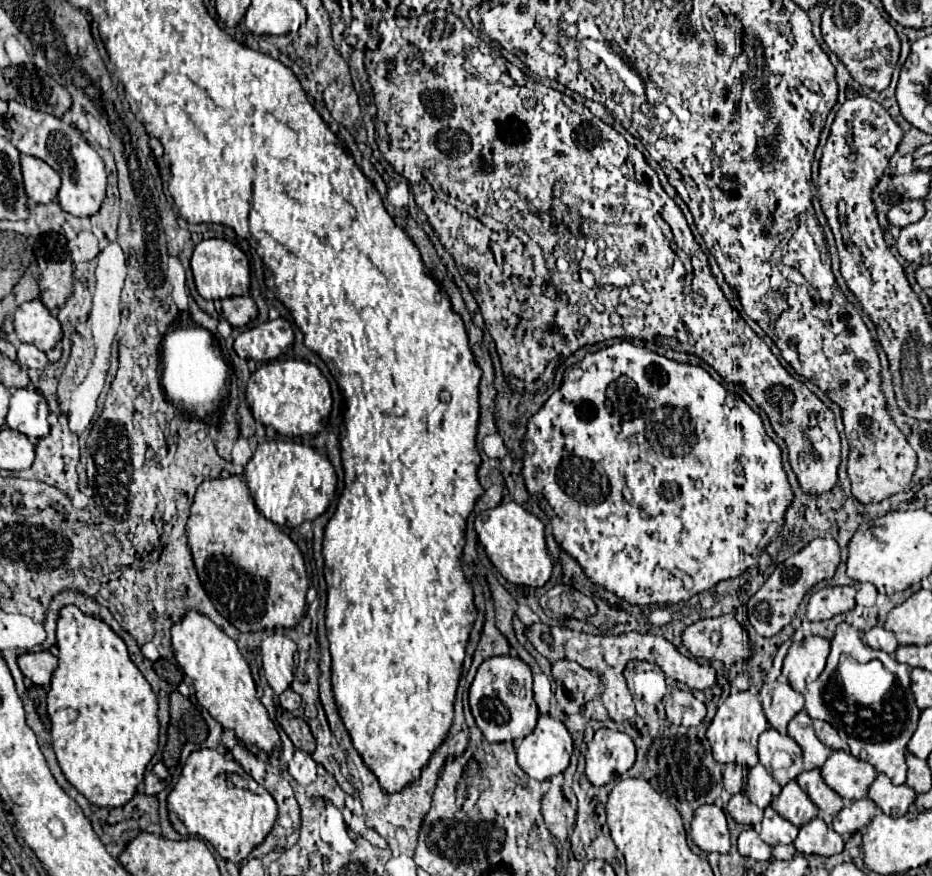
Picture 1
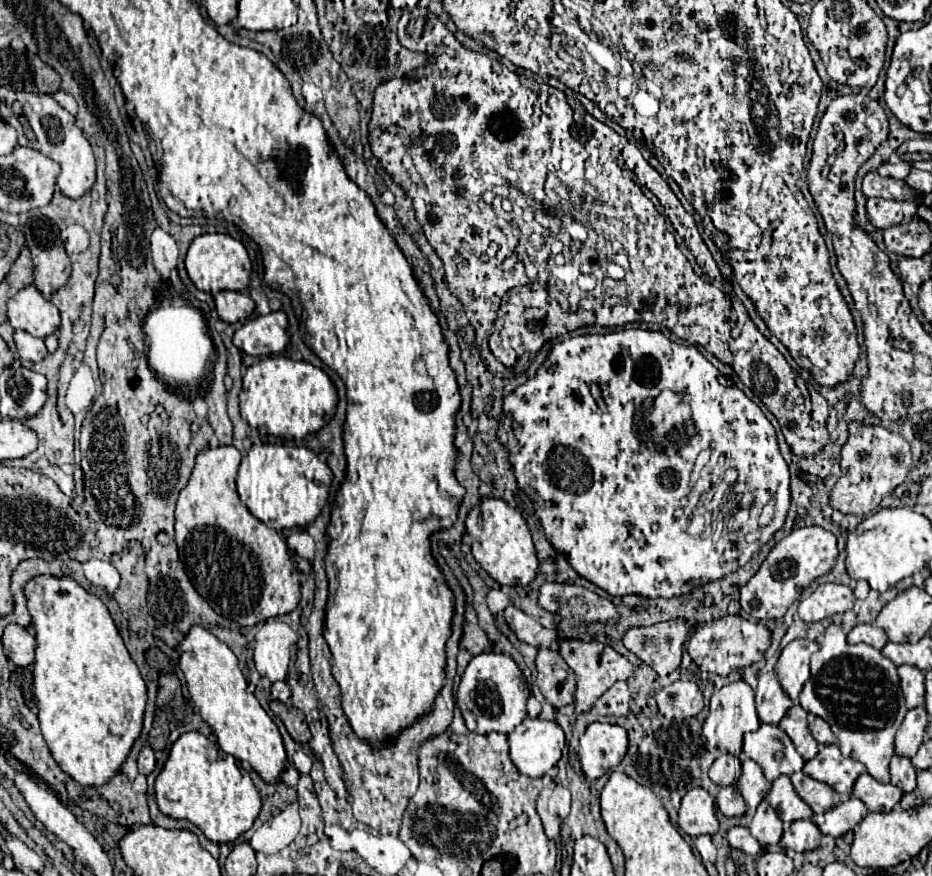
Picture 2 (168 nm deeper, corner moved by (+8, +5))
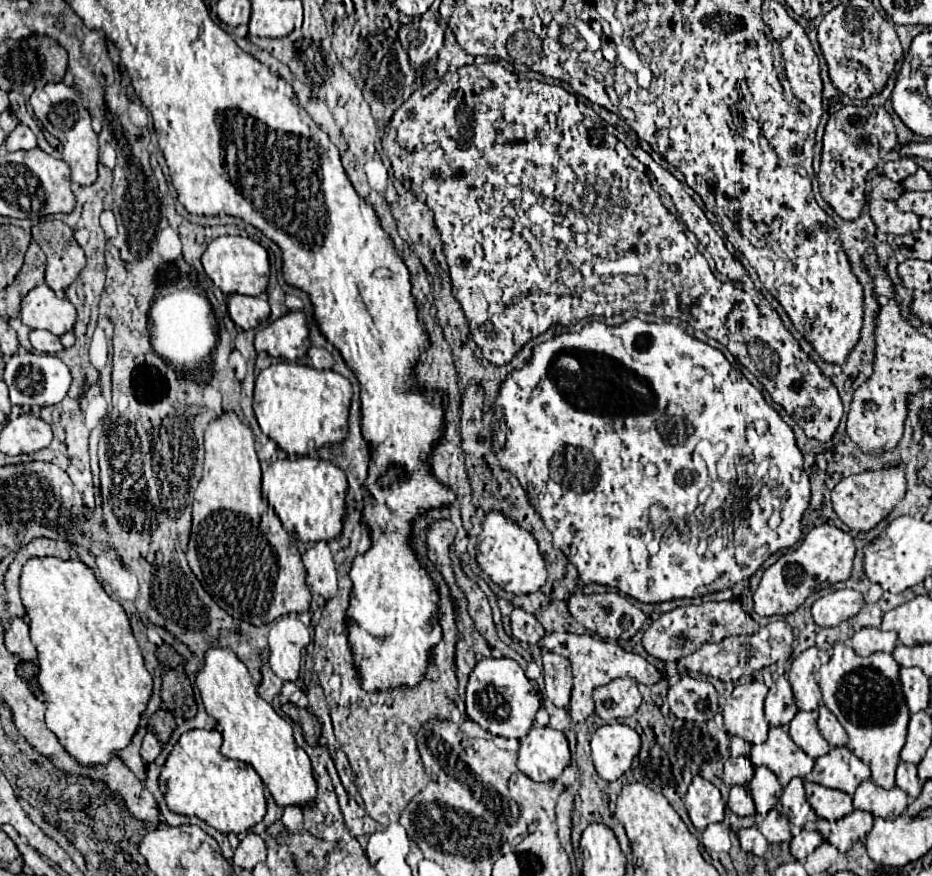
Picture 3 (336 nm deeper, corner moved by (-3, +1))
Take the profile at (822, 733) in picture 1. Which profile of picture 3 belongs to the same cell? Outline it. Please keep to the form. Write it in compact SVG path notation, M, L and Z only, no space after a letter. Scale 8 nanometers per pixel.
M820 705L820 717L818 717L818 729L822 737L832 745L832 747L842 747L848 741L848 735L844 727L838 723L838 719L824 707Z

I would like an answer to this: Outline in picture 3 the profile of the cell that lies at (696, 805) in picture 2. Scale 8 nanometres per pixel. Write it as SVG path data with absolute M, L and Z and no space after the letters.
M696 775L686 793L686 809L696 829L706 829L710 823L724 819L724 801L720 797L720 789Z

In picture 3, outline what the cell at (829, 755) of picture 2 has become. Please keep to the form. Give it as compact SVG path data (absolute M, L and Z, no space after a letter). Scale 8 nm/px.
M832 747L826 755L816 759L814 769L804 779L852 795L868 777L868 765L864 765L848 747Z

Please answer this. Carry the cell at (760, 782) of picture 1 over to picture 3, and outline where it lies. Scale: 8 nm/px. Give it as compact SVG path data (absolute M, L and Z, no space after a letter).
M758 767L754 771L754 777L748 783L748 789L752 793L758 817L766 817L766 813L778 803L782 795L782 785L778 783L776 775L768 767Z

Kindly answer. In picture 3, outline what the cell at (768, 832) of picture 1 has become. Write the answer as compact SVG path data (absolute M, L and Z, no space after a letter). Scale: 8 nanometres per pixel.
M772 809L766 815L766 819L758 825L758 829L768 839L768 843L782 843L782 841L790 841L792 839L790 821L784 815L780 815L776 809Z

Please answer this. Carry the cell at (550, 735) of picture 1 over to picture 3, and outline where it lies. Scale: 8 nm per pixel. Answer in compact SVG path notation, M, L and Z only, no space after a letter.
M532 727L530 733L524 739L520 739L518 769L532 781L554 781L568 767L568 763L570 763L570 749L564 733L554 731L550 727Z

